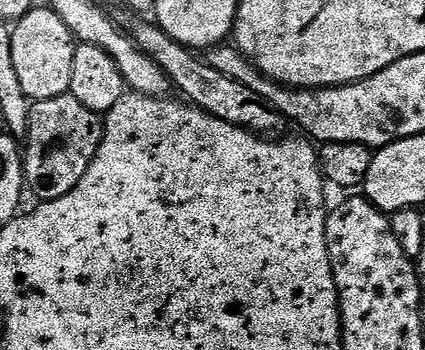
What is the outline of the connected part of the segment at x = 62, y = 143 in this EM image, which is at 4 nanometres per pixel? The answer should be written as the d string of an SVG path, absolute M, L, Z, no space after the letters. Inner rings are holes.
M71 92L54 96L50 100L32 102L32 111L28 117L28 136L22 146L24 155L24 181L27 189L37 194L40 202L53 202L58 196L66 196L86 176L94 156L104 139L104 127L101 115L95 114L86 104L82 104Z

